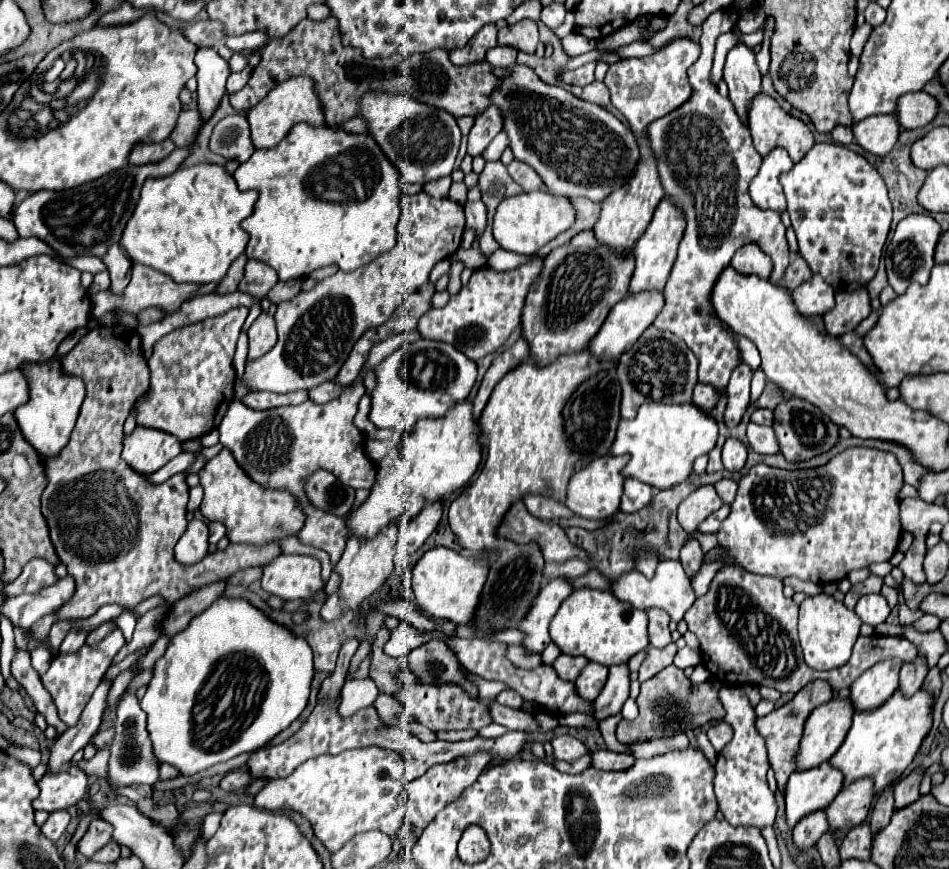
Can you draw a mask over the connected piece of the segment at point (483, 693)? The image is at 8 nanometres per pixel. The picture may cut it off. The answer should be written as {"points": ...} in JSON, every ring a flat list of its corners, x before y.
{"points":[[466,672,468,674,468,678,478,686,478,690,480,690,480,700,484,700,484,702,488,702,488,700,494,700,502,690,508,690,510,686,506,686,504,682,490,682,490,680,482,680,480,676,474,676,474,674,470,674,470,672]]}

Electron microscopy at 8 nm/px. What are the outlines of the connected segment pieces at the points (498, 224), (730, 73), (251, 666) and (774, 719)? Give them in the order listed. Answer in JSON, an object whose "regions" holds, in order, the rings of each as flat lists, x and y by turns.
{"regions":[[[522,192,512,198,504,198,496,208,492,232,494,240,502,250,516,252,522,256,532,256,538,248,554,240,560,232,568,230,574,222,574,208,564,196,554,196,548,192]],[[738,44,726,56,724,82,728,86,728,98,734,104,742,124,748,124,748,110,752,98,760,94,760,72,756,66,756,54,752,48]],[[218,598,208,610,204,610,202,614,198,614,186,630,178,632,172,636,170,646,166,650,166,654,156,662,154,666,154,676,148,684,148,690,144,694,144,698,140,700,142,710,148,714,148,732,150,732,150,740,154,744,154,754,160,762,172,764,174,768,178,768,184,776,192,776,196,772,202,772,214,764,226,762,234,756,246,754,246,752,254,752,258,748,264,748,276,734,280,734,284,728,288,728,306,708,308,704,308,696,310,696,310,684,314,678,314,664,312,664,312,650,306,644,306,640,296,638,290,630,286,630,284,626,278,626,276,622,268,620,260,610,256,610,254,606,250,606,246,600,242,598]],[[816,680,808,686,804,686,788,704,772,710,768,716,764,718,758,718,756,720,756,728,760,732,760,736,766,740,766,748,768,748,768,756,770,756,770,766,774,770,774,776,776,776,776,784,778,784,778,790,784,794,784,784,788,780,788,776,792,772,796,772,796,756,798,756,798,746,800,746,800,740,802,740,802,730,804,730,804,722,806,718,810,716,810,712,816,708,816,706,822,706,826,704,828,700,832,698,832,688,828,682,824,680]]]}

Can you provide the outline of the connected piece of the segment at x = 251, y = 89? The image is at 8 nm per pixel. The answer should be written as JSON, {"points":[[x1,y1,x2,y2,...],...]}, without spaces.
{"points":[[328,16,322,22,312,22,312,20,302,20,292,32,288,32,282,38,270,40,262,50,262,60,260,64,252,70,250,80,246,82,246,86,242,90,238,90,236,94,230,94,230,104,234,110,238,112,246,112,252,106,256,106,276,84,292,78,292,76,308,76,314,82,320,106,324,106,324,118,328,126,336,126,342,124,350,118,354,118,358,114,358,100,364,92,370,90,382,90,382,92,406,92,408,96,416,98,418,102,430,104,434,108,442,108,446,112,450,112,452,116,460,118,460,116,478,116,480,112,484,112,484,108,488,108,490,96,492,92,500,86,500,80,496,80,490,72,488,62,480,62,480,64,472,64,472,66,454,66,448,58,448,52,442,48,436,48,432,52,426,54,412,54,408,58,404,56,390,56,390,58,376,58,376,60,368,60,362,56,362,52,358,48,346,48,340,42,340,32,338,32,338,22]]}

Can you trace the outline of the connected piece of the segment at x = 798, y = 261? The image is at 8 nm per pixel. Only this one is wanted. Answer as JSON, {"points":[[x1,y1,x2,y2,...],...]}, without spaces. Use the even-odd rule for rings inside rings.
{"points":[[794,256,792,262,790,262,790,266,788,266,788,270,786,270,786,274,784,274,784,280,780,280,778,286,786,288,790,292,796,286,800,286,804,280,808,280,810,276,812,276,812,272,810,272,806,260,802,256]]}

